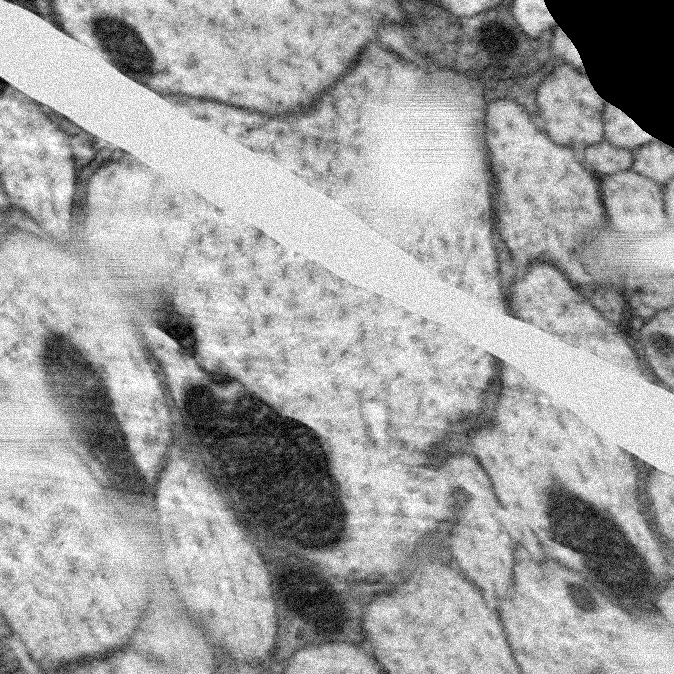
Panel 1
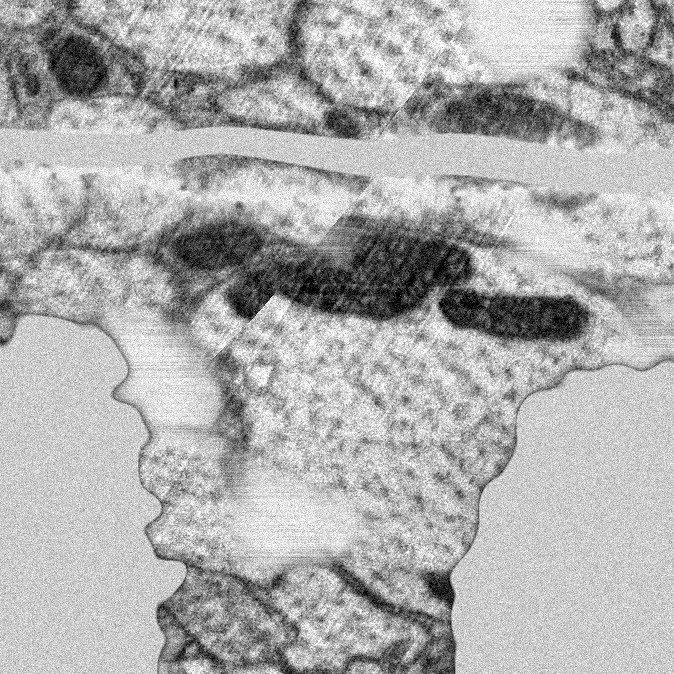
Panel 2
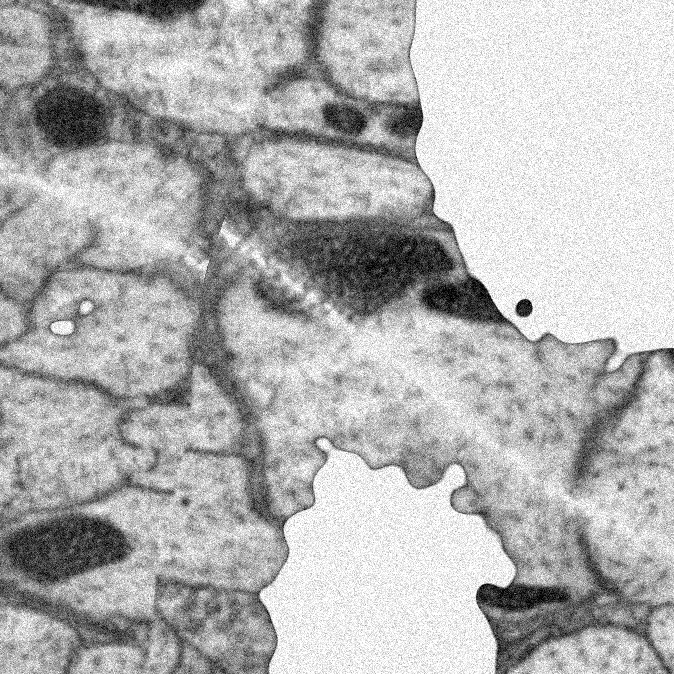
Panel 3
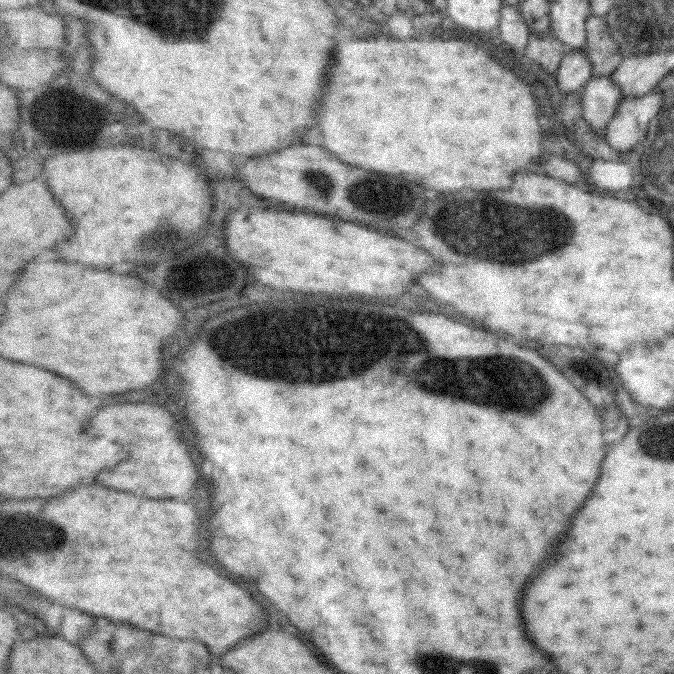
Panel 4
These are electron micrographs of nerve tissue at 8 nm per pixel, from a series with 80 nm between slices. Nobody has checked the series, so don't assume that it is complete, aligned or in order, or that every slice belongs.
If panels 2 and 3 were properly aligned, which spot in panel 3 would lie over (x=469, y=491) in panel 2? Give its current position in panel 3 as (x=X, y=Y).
(x=475, y=481)

